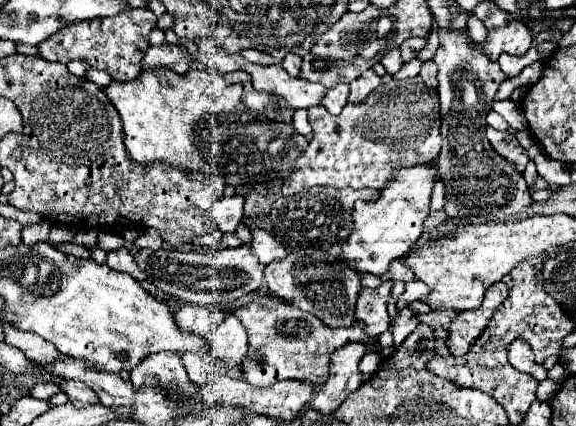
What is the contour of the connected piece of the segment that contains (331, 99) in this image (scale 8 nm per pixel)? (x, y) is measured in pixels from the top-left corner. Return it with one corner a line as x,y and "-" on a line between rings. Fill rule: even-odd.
336,84
334,88
328,88
324,94
324,100
320,100
320,104
330,112
330,114
340,114
342,108
346,106
346,98
348,98
350,86
348,84

